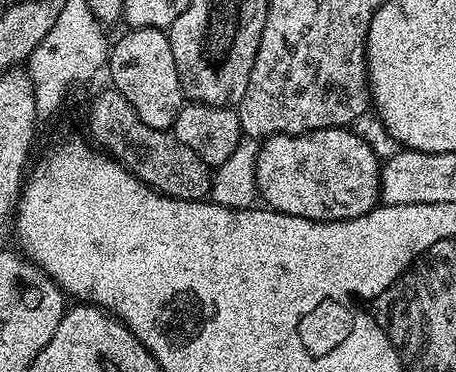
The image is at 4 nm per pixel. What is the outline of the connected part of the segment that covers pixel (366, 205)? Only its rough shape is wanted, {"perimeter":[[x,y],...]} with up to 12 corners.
{"perimeter":[[352,129],[270,135],[266,208],[320,223],[378,206],[381,163]]}

